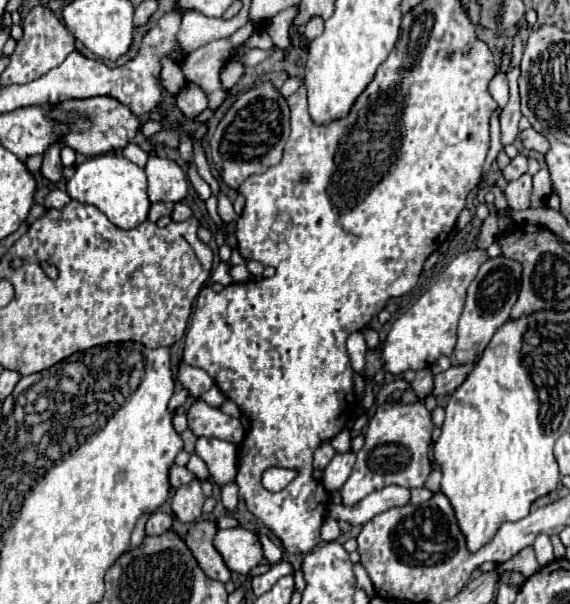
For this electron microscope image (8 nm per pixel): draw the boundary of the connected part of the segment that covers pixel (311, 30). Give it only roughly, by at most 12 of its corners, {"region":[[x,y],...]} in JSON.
{"region":[[320,16],[308,20],[304,36],[314,40],[324,30]]}

